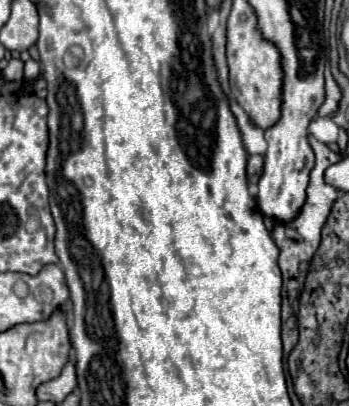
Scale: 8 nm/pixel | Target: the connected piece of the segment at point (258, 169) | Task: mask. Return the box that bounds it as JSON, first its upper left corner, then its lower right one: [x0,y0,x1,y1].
[247,155,263,187]

